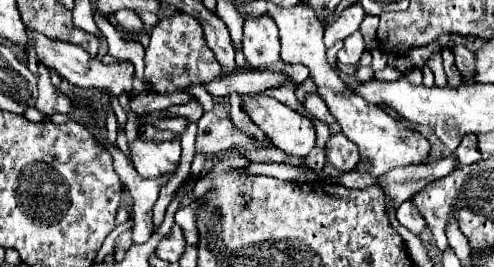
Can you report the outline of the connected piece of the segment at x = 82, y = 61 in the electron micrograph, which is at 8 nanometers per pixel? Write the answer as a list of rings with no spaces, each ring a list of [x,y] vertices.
[[[29,33],[29,47],[33,45],[37,51],[39,61],[57,71],[63,79],[67,79],[71,85],[77,87],[85,87],[85,89],[105,89],[109,95],[121,97],[127,95],[129,101],[135,99],[133,93],[133,63],[131,61],[119,61],[119,63],[111,63],[111,65],[103,65],[97,57],[91,57],[85,49],[77,47],[77,45],[69,45],[69,43],[61,43],[61,41],[49,41],[47,37],[41,37],[41,33]]]

